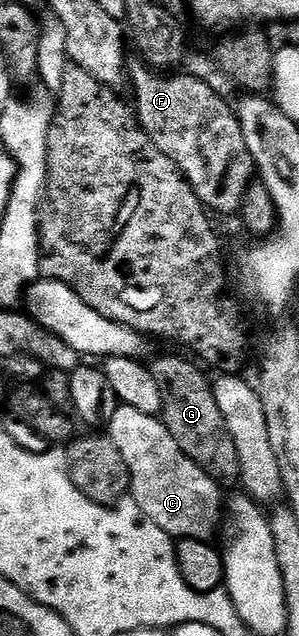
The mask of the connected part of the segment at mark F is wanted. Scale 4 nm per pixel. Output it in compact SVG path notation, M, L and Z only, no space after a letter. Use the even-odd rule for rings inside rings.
M131 59L128 64L128 80L131 85L134 83L132 111L152 142L156 142L158 149L178 165L179 172L186 177L203 208L211 213L219 212L222 216L230 216L233 212L234 215L241 213L244 194L255 179L256 169L235 109L232 104L230 108L229 102L200 77L174 75L178 74L163 74L141 59Z

